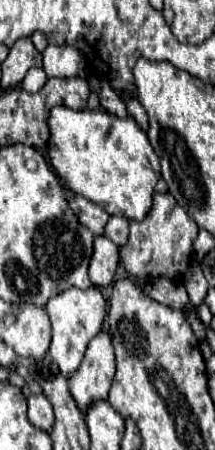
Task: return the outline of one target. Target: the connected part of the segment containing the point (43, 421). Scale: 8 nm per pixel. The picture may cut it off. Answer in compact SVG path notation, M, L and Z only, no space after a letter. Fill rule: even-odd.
M31 394L27 398L27 404L29 404L29 422L45 432L51 432L55 420L51 402L43 394Z

